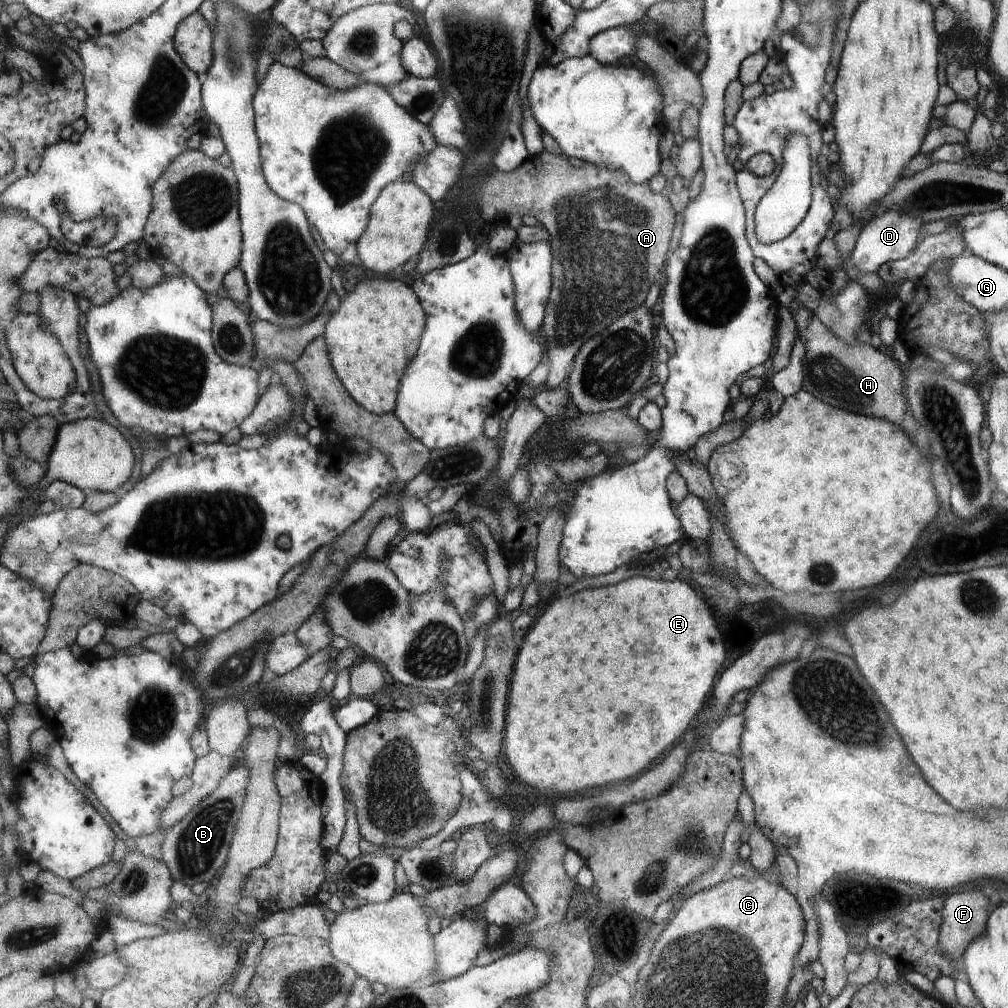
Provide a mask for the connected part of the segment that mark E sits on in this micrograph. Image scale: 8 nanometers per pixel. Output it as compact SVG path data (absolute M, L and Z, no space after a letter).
M631 578L617 586L605 586L595 590L577 592L571 596L557 598L533 630L524 637L523 648L517 656L515 676L511 682L511 698L509 698L509 712L507 712L507 728L505 734L505 755L518 777L533 787L552 789L563 794L601 788L620 784L627 778L639 777L641 770L649 768L659 754L679 742L679 738L689 730L693 718L699 714L703 702L709 696L709 690L719 674L719 668L725 660L721 634L715 626L711 610L699 598L699 594L691 588L690 581L673 582L651 580L651 578Z

